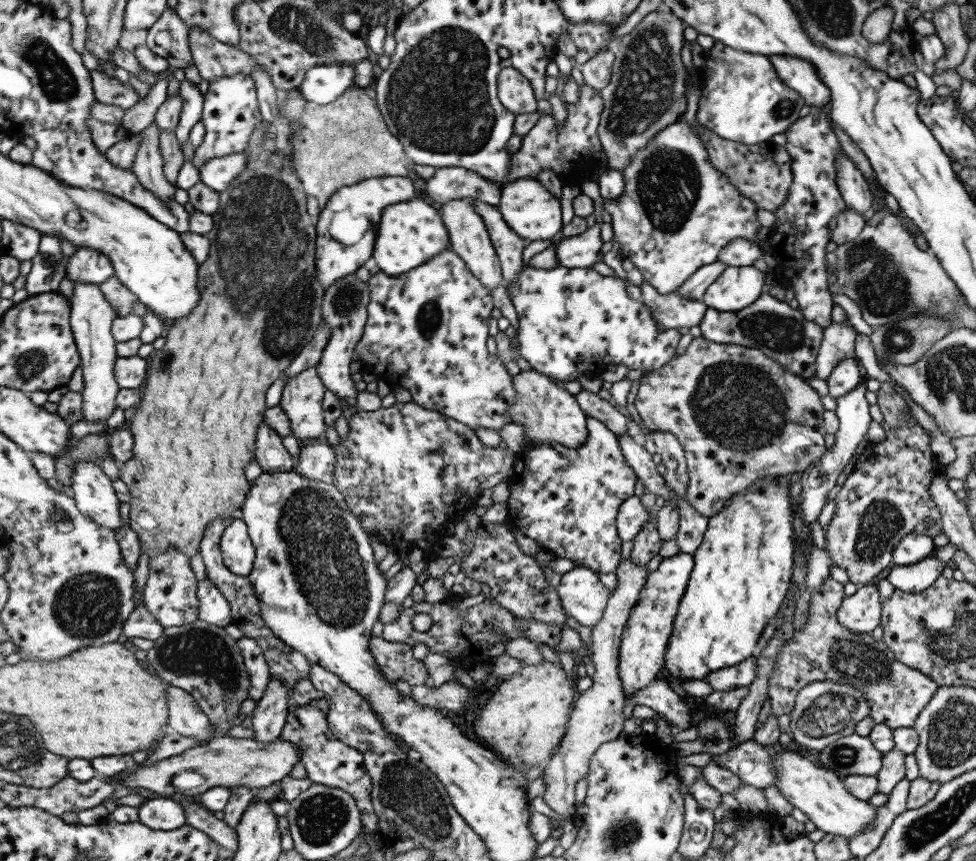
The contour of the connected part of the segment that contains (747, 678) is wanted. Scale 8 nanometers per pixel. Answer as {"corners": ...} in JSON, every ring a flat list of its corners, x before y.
{"corners":[[755,654,734,665,720,668,708,674,704,681,713,691,731,691,749,687,757,676,757,657]]}

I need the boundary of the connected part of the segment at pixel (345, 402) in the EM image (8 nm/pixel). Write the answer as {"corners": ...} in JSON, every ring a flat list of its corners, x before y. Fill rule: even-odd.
{"corners":[[353,274,333,283,322,302,324,318,331,327,332,337,317,366,318,373,326,388,336,394,342,402,342,416,347,420,351,420,360,411,357,404,360,390,351,378,351,359,356,355,357,346,364,335,371,295,371,284,361,281,359,275]]}

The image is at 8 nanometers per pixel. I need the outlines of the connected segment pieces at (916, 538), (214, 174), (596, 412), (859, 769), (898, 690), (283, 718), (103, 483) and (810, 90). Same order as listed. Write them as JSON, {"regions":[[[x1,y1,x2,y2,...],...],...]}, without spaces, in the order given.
{"regions":[[[915,531,909,532,893,548,892,563,897,566,915,564,929,556,934,549,932,538]],[[245,152,214,158,199,168,201,181,222,193,238,176,245,172,249,161,250,158]],[[580,389,576,398,578,407,586,414,595,420,605,425,607,430,615,434,626,434,626,418,621,415,612,405,606,400,599,398,595,393]],[[852,733,835,740,819,752,819,765,840,779,847,775,876,776,881,769,881,756,866,737]],[[828,577,811,593,805,624,781,644,776,654,757,723,765,723,769,715,787,715,793,709,797,692,810,682,819,680,842,682,859,689,861,702,869,707,868,718,874,724,891,730,913,727,923,706,933,698,937,690,935,681,895,660,881,639,874,639,870,633,854,633,836,621,836,610,845,597,842,586]],[[272,677,268,692,254,709,254,739,264,743,281,740,291,705,291,692,285,683,279,677]],[[86,459,76,464,69,492,76,498,80,511,101,526,115,531,128,524,121,516,121,501,114,481,94,462]],[[769,55,777,76,812,108,825,106,830,100,829,89,817,76,814,66,805,59,787,55]]]}

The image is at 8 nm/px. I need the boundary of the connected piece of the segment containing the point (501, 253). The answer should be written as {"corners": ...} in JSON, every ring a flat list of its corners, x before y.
{"corners":[[471,201,471,206,477,210,477,215,483,220,483,225,489,235,497,260,500,262,501,285,512,287,517,284,521,272,522,251,529,244,525,239,517,237,502,220,496,206,489,206,479,201]]}

